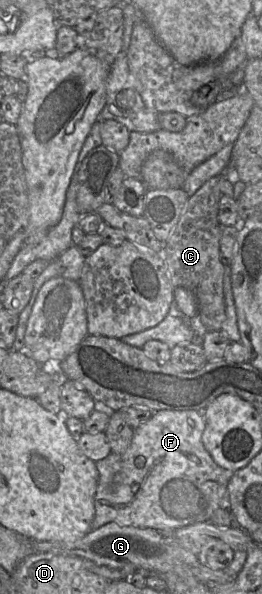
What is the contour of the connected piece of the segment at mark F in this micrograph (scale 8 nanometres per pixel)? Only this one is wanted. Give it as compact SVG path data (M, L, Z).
M159 410L133 431L133 438L123 454L110 453L97 461L99 474L95 494L95 516L92 530L108 523L155 529L163 534L196 523L209 522L218 508L229 510L228 482L233 472L218 466L202 443L204 411Z

